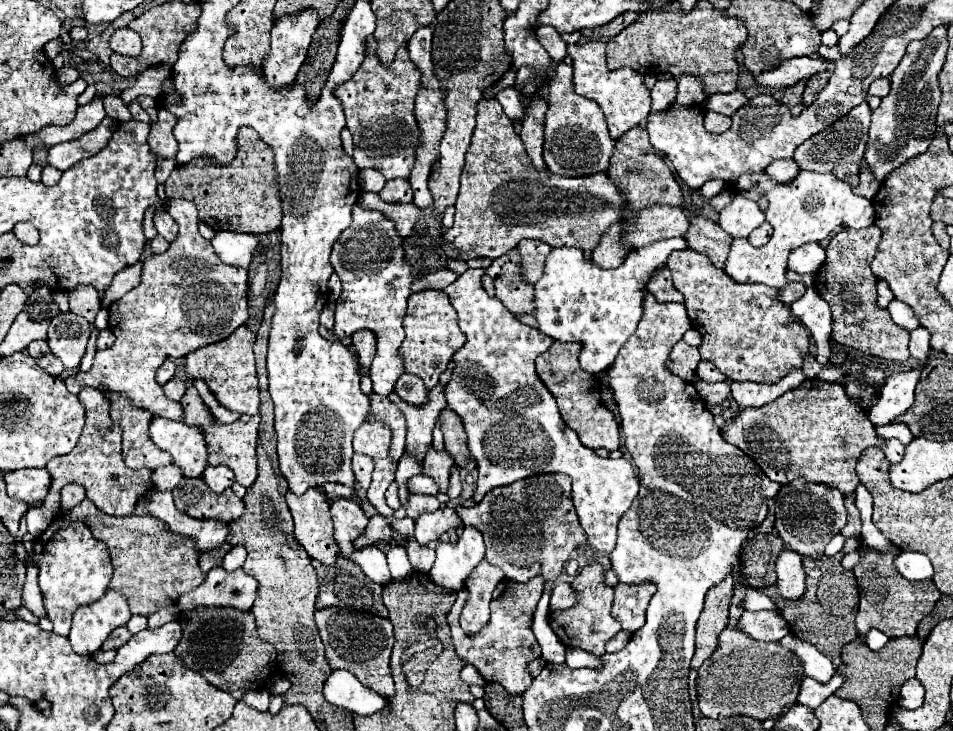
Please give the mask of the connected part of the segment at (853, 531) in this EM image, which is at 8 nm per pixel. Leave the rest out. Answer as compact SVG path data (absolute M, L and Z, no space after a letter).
M846 498L846 508L848 508L848 524L842 528L842 534L846 538L858 538L860 536L860 512L854 506L852 498Z

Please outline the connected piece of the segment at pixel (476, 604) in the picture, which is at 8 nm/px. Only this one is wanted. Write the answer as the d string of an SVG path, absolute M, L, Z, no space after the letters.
M482 560L468 576L464 588L470 592L470 598L460 616L460 626L464 628L466 634L476 634L480 628L488 624L490 618L488 606L492 600L492 592L502 578L504 574L500 572L500 568L488 564L486 560Z

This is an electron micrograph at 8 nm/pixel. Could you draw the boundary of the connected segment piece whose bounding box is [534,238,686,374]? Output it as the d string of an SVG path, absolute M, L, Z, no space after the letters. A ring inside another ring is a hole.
M668 238L630 252L616 270L604 270L594 264L580 248L552 248L546 256L546 268L536 282L536 320L538 330L560 342L582 344L580 364L590 374L600 374L612 366L622 344L636 332L642 318L642 302L652 272L666 264L674 250L686 248L684 238Z

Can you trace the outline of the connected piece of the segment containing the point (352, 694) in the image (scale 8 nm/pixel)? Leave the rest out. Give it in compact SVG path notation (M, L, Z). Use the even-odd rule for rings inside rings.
M344 670L330 674L324 686L324 696L328 702L354 714L374 714L386 706L386 700L382 696L366 690L366 686L362 686L350 672Z

